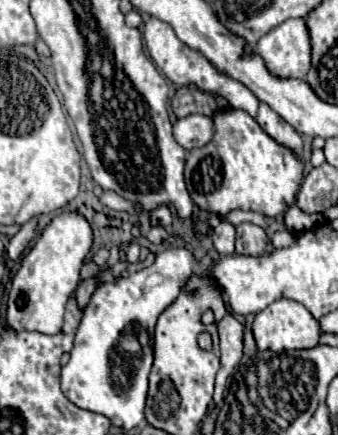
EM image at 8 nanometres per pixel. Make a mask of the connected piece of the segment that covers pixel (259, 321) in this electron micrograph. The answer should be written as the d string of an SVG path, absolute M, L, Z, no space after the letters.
M284 299L284 301L276 301L272 305L268 305L264 311L260 311L254 319L252 325L254 331L254 339L260 351L270 349L270 351L288 351L288 349L312 349L318 345L322 329L318 319L312 317L312 313L308 313L308 309L296 301Z

